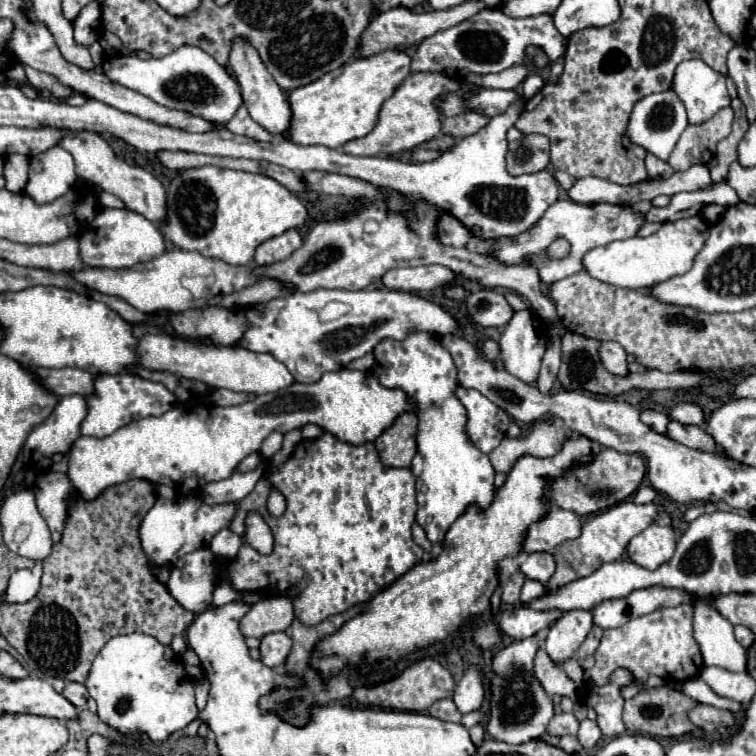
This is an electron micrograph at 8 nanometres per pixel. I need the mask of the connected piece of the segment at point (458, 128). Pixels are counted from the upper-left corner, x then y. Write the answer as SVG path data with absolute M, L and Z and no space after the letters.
M461 113L457 117L447 117L443 121L443 133L453 135L455 139L463 139L467 135L475 135L483 125L487 125L489 117L481 113Z

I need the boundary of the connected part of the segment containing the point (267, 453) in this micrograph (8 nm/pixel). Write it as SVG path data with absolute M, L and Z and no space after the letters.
M273 431L273 433L263 441L263 445L261 445L261 455L263 455L265 459L271 459L271 457L281 449L281 443L283 443L283 433Z

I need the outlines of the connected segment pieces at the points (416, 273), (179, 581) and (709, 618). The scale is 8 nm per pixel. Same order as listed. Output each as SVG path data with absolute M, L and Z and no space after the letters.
M421 265L409 269L391 269L381 283L395 291L433 291L453 283L453 271L443 265Z
M197 549L195 553L187 553L187 557L179 557L171 567L167 589L179 605L193 613L209 609L215 591L213 553L209 549Z
M697 603L693 627L705 665L717 665L727 671L745 671L747 653L735 639L733 625L725 617L709 609L707 603Z

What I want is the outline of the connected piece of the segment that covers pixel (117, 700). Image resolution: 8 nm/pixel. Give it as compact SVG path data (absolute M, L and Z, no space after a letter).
M145 633L119 635L105 643L93 661L85 681L89 695L97 701L97 715L121 733L143 731L151 741L165 741L197 717L195 685L189 679L181 657L155 637Z

